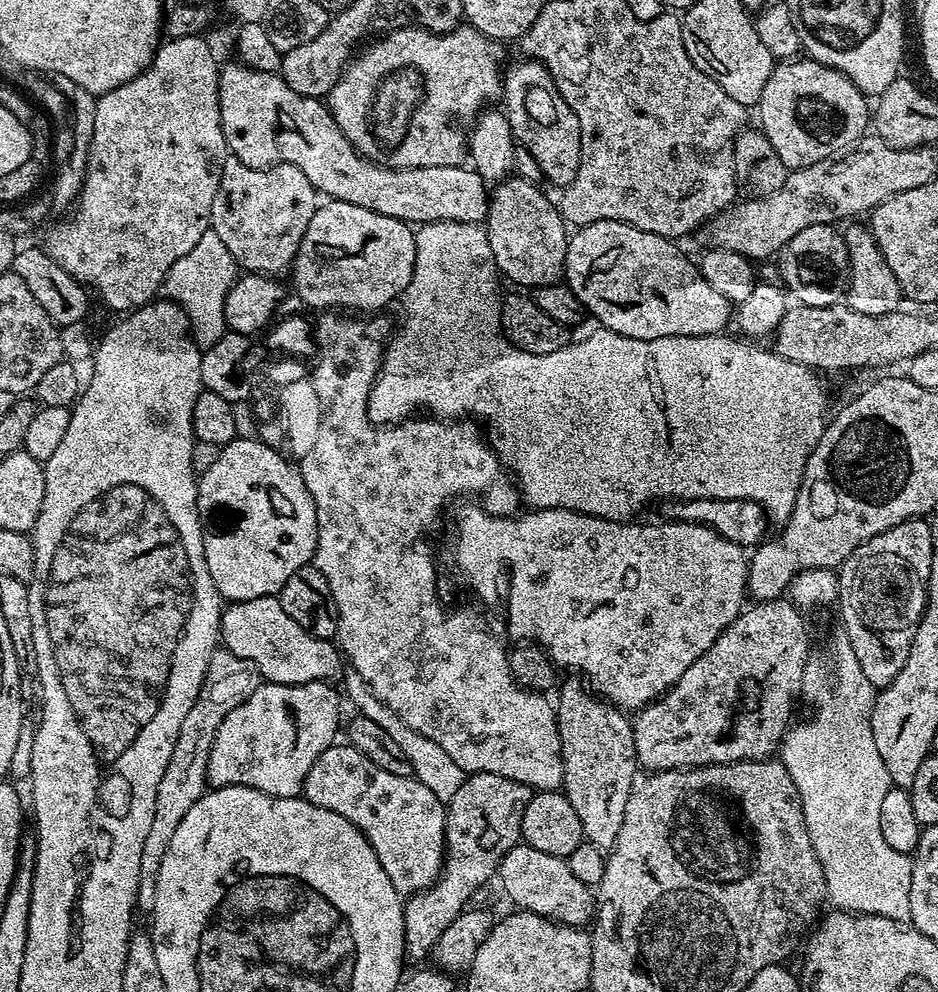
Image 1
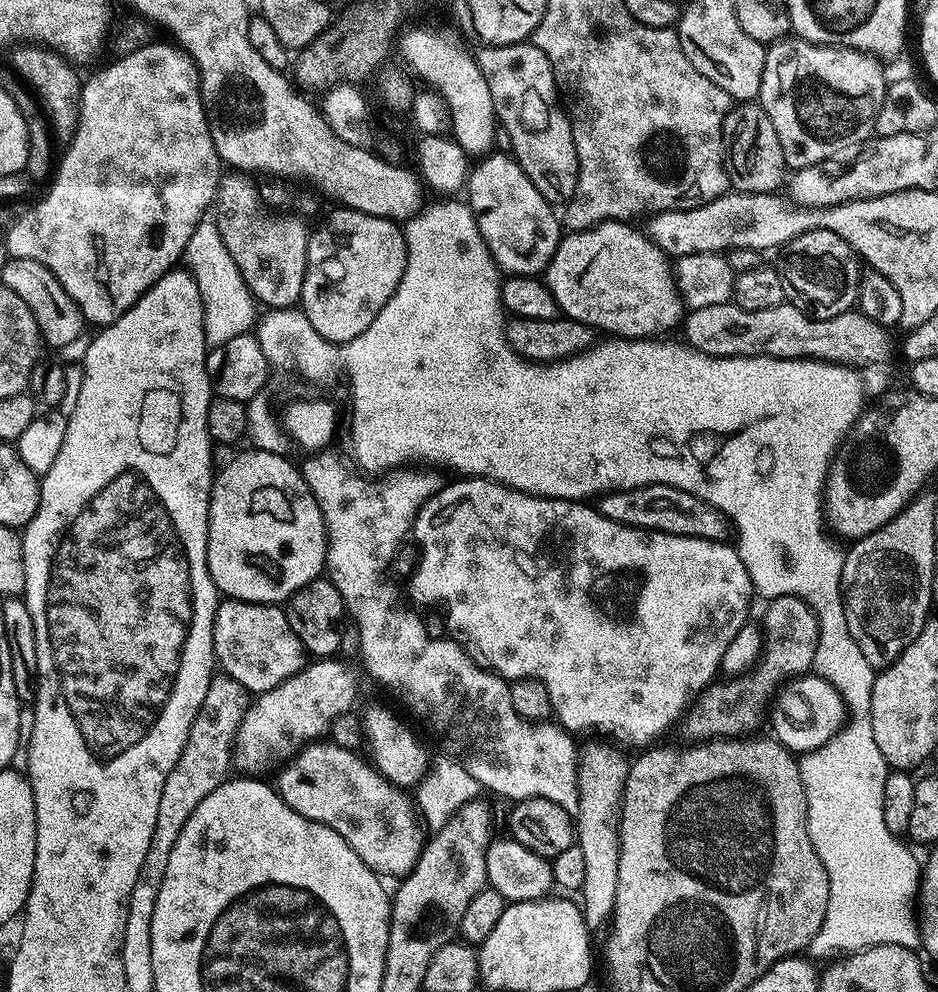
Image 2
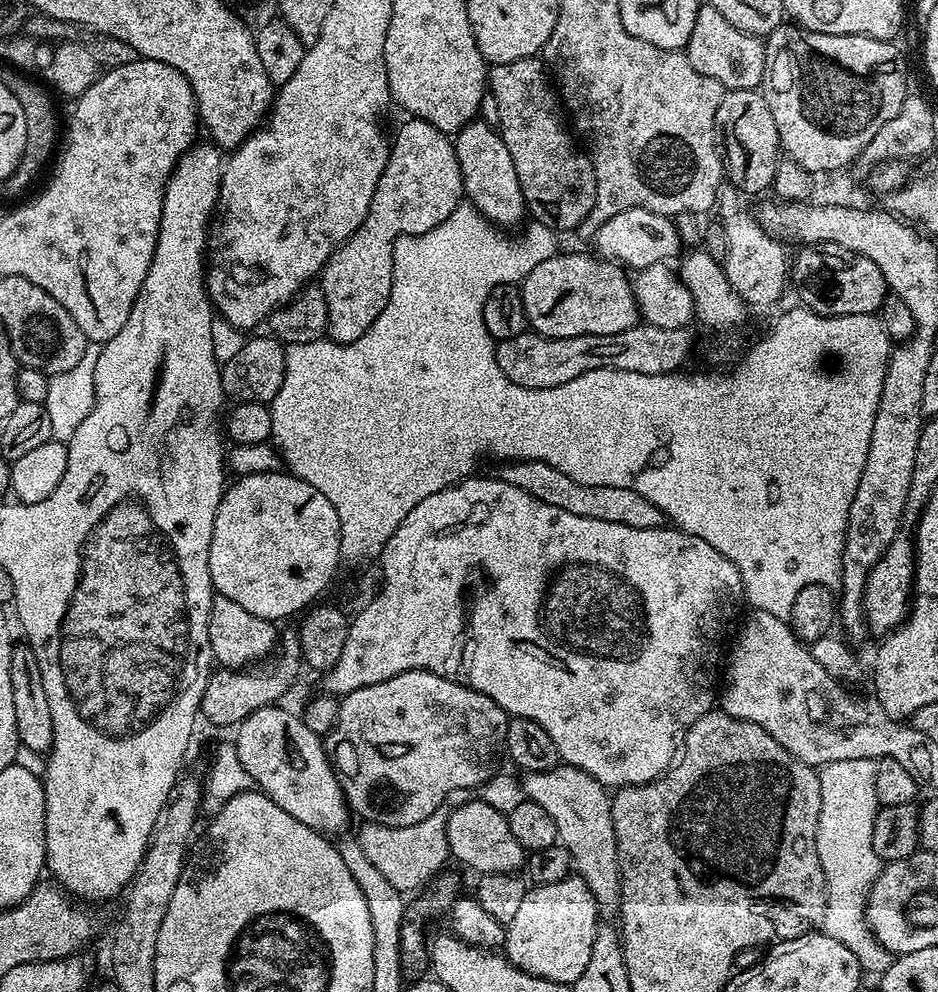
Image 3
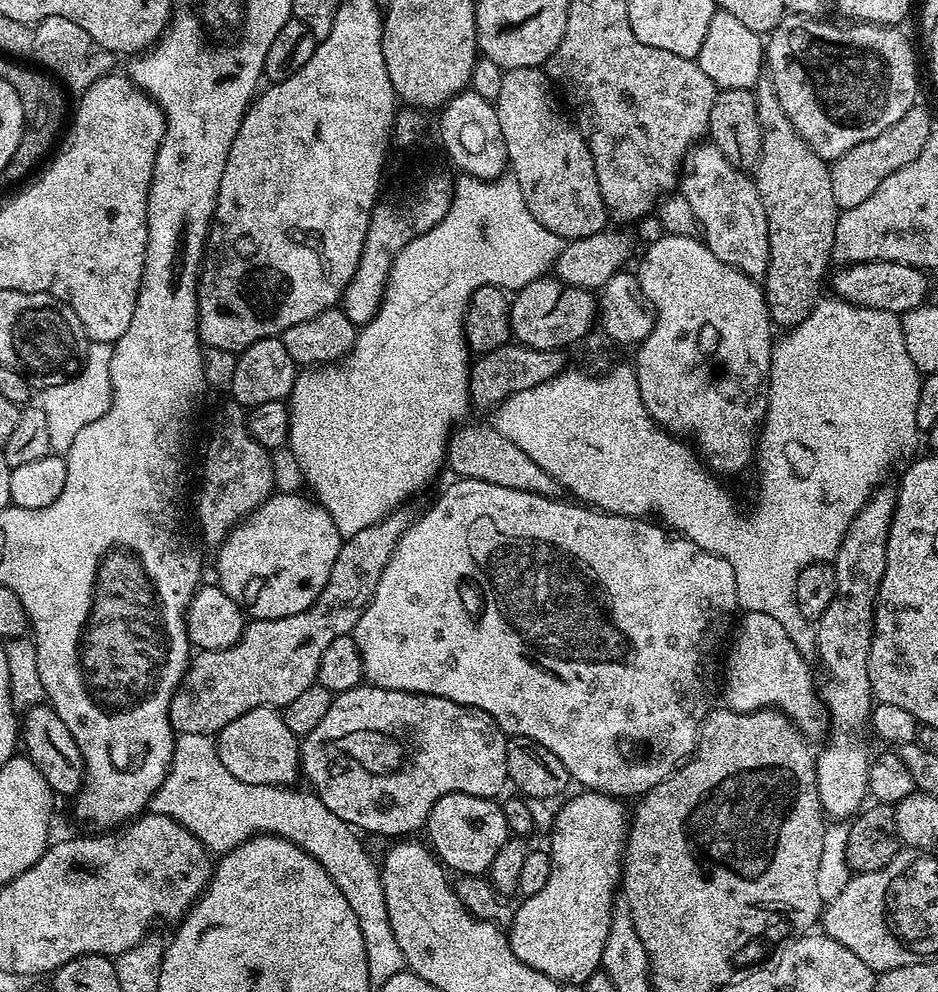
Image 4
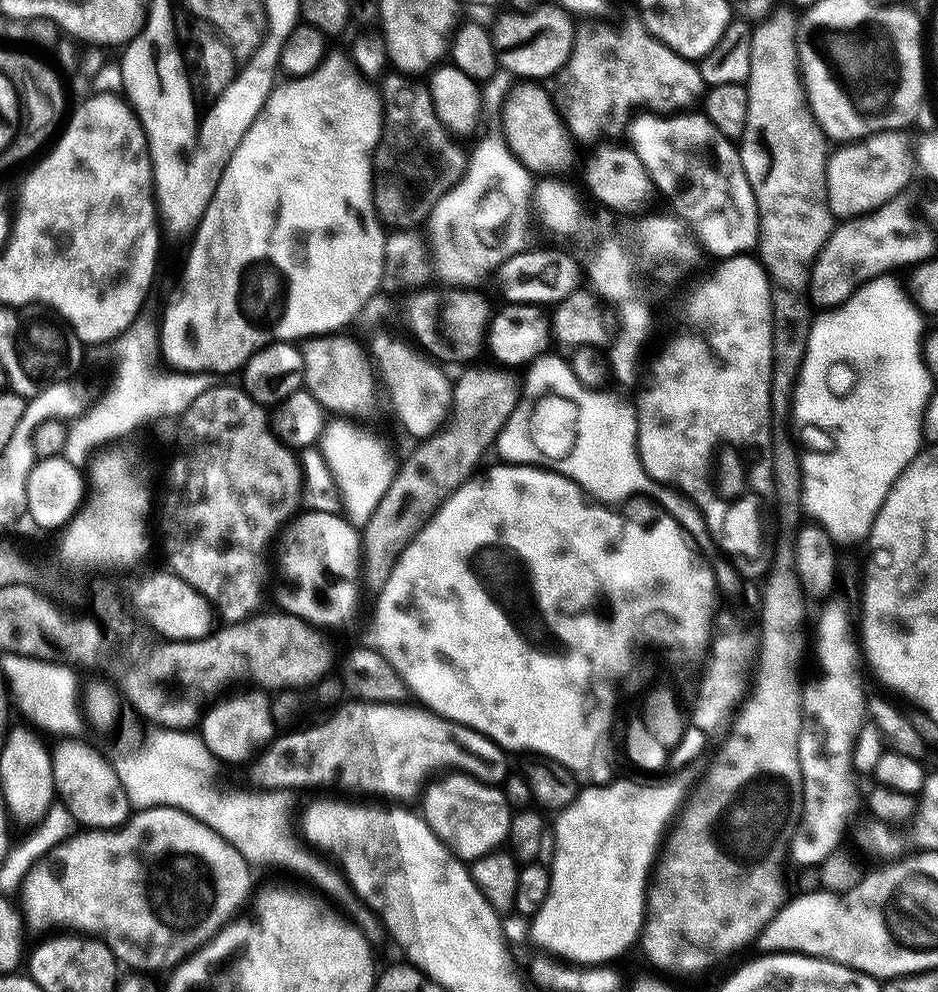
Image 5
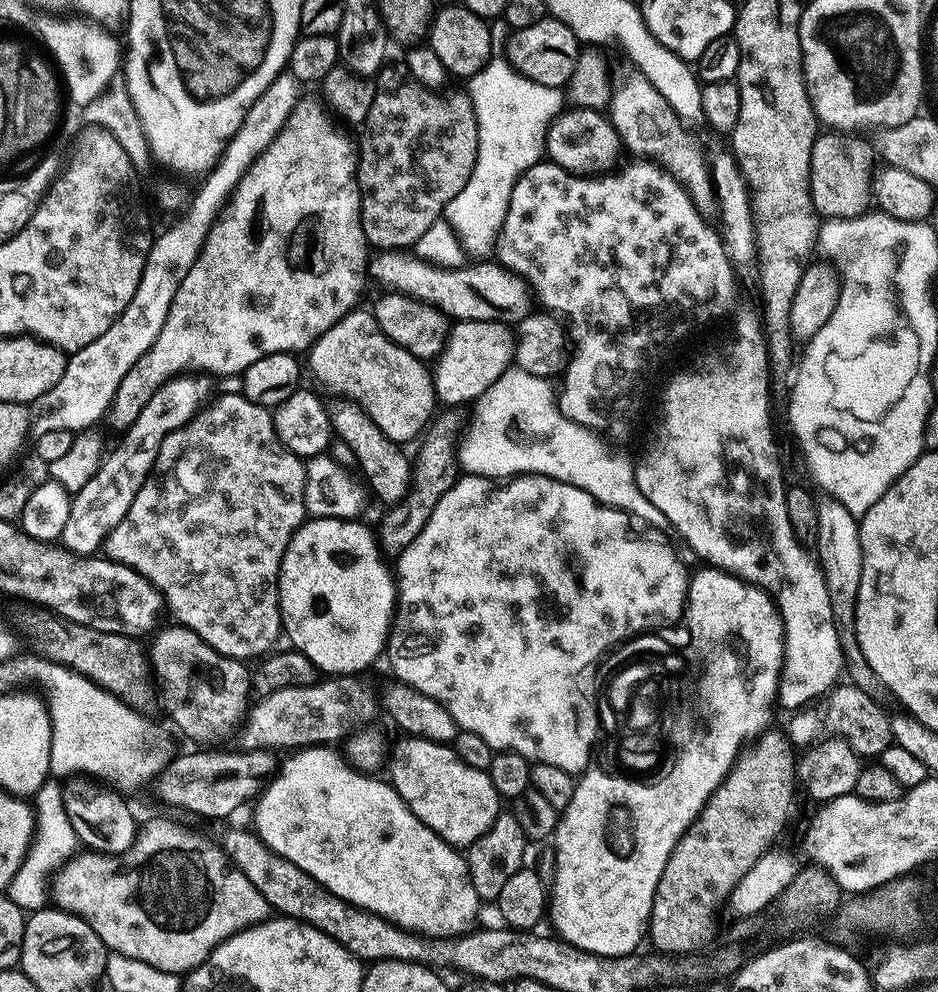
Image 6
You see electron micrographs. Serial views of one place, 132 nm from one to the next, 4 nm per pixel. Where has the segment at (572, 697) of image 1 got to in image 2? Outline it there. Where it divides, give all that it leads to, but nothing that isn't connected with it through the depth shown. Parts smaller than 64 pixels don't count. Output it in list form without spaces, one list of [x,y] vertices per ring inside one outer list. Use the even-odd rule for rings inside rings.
[[[592,746],[585,750],[578,760],[580,774],[580,805],[575,813],[576,843],[582,850],[582,859],[586,861],[586,882],[582,889],[582,911],[589,933],[596,934],[600,927],[612,919],[614,894],[618,890],[618,858],[620,857],[620,799],[624,796],[624,783],[628,777],[629,757],[622,756],[615,747]]]

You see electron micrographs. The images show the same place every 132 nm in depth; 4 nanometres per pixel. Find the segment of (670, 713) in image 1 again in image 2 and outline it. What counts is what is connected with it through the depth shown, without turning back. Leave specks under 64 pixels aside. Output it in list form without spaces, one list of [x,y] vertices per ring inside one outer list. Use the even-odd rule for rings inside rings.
[[[780,596],[776,600],[767,601],[766,607],[768,609],[764,612],[764,624],[762,623],[762,634],[766,641],[762,648],[760,670],[741,675],[744,676],[741,680],[732,680],[729,684],[709,684],[696,697],[687,713],[688,732],[692,735],[689,737],[724,738],[751,733],[748,731],[759,722],[763,710],[765,713],[766,701],[777,687],[776,682],[795,678],[812,668],[818,647],[819,622],[808,602],[799,596]],[[752,674],[753,676],[748,676]]]

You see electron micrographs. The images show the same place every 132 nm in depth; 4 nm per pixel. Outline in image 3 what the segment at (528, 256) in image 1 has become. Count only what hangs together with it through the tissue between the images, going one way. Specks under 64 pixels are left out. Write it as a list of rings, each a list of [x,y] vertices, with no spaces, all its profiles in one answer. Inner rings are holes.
[[[477,118],[462,131],[455,133],[454,143],[458,166],[462,170],[462,192],[467,203],[474,205],[491,224],[504,230],[512,230],[512,227],[526,216],[526,207],[514,161],[510,158],[499,131]]]

